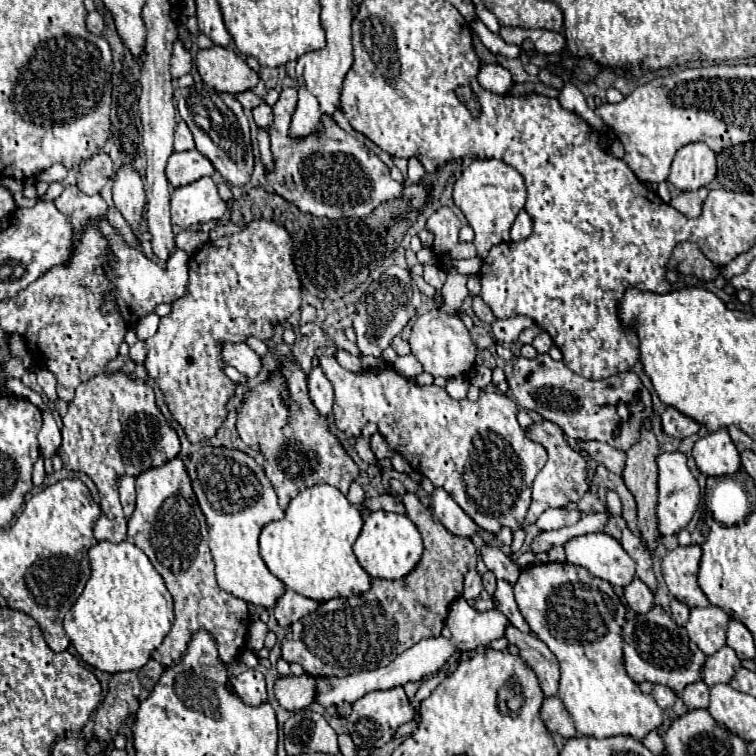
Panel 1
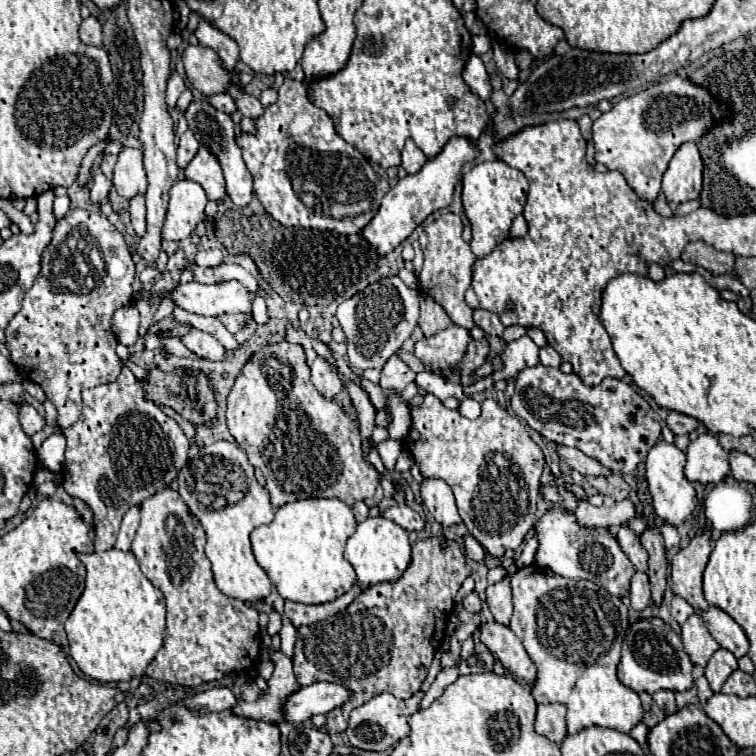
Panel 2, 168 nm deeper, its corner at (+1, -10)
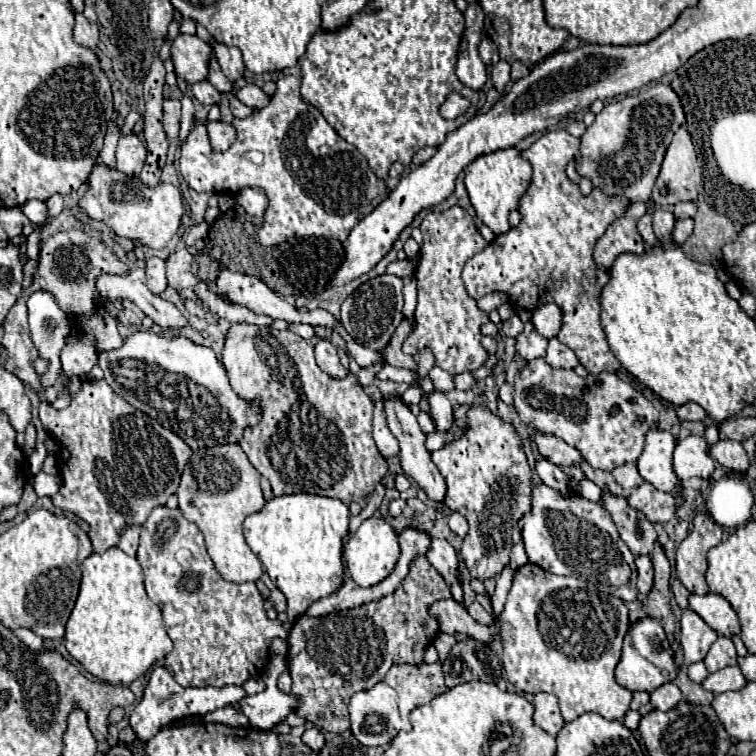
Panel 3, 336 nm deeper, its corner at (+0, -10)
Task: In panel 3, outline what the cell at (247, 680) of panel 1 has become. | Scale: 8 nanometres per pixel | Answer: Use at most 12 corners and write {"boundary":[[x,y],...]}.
{"boundary":[[155,666],[131,712],[139,740],[245,698],[243,686],[183,688]]}

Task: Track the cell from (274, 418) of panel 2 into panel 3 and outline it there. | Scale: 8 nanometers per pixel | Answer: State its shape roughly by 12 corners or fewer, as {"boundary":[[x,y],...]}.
{"boundary":[[229,326],[263,418],[239,444],[275,496],[359,502],[387,474],[375,404],[295,332]]}

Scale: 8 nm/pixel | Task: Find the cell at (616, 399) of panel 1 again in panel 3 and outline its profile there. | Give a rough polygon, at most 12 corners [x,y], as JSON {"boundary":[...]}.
{"boundary":[[531,360],[515,376],[527,426],[593,468],[637,460],[655,406],[617,374]]}

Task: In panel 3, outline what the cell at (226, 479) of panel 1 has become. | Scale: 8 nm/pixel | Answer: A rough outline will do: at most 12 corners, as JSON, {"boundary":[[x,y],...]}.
{"boundary":[[239,444],[193,452],[177,498],[225,580],[263,564],[241,524],[265,506]]}

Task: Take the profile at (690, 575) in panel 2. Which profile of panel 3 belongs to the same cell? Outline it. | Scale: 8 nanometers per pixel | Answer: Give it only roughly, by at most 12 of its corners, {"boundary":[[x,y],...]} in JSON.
{"boundary":[[699,512],[677,546],[677,578],[693,594],[707,594],[707,550],[723,528]]}

